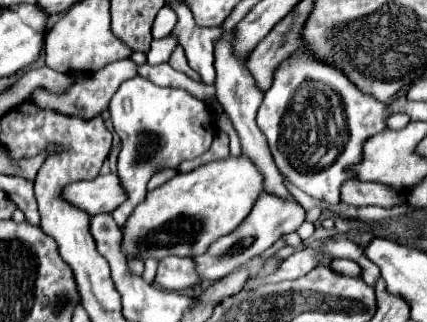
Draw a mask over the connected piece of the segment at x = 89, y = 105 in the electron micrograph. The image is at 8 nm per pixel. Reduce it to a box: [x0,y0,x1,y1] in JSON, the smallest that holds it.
[27,60,137,120]

